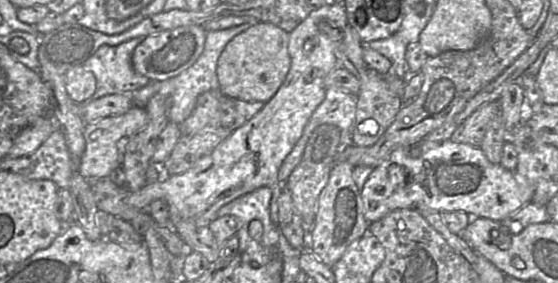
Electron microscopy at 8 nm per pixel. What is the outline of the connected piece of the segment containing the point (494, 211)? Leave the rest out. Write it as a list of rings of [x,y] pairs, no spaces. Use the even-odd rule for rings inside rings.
[[[451,140],[443,141],[440,143],[432,143],[432,142],[423,142],[419,143],[420,151],[418,153],[412,153],[411,148],[399,148],[393,151],[388,159],[386,159],[379,166],[373,168],[371,174],[369,175],[367,181],[365,182],[363,188],[360,190],[361,200],[363,203],[363,213],[365,220],[372,224],[375,221],[383,218],[387,214],[397,209],[416,209],[416,208],[428,208],[439,213],[443,212],[456,212],[456,211],[464,211],[468,215],[474,215],[478,218],[488,218],[493,221],[500,222],[512,213],[518,211],[527,203],[531,202],[531,198],[533,196],[533,186],[530,185],[528,181],[524,178],[518,178],[516,172],[512,172],[504,168],[501,164],[493,164],[491,163],[482,150],[477,147],[470,146],[464,143],[456,143]]]

